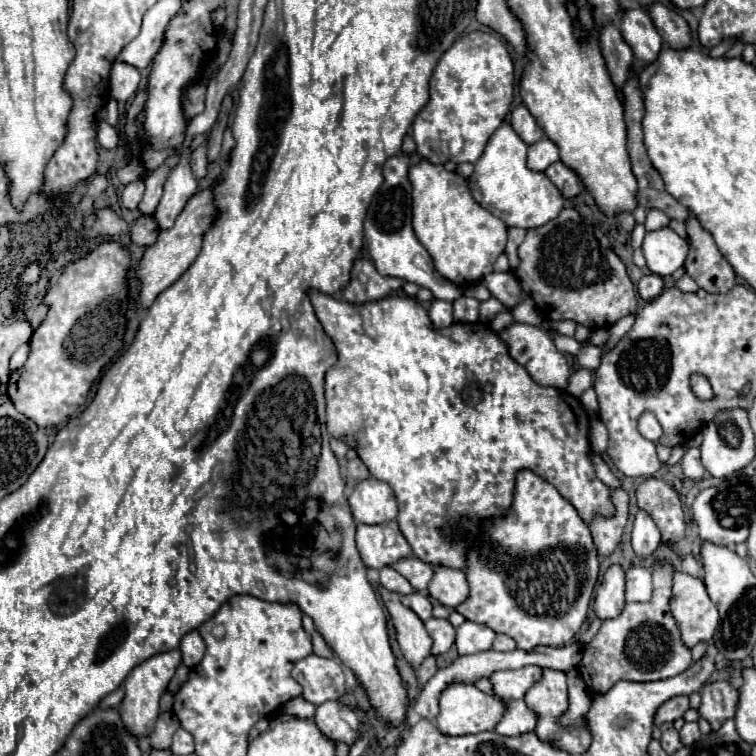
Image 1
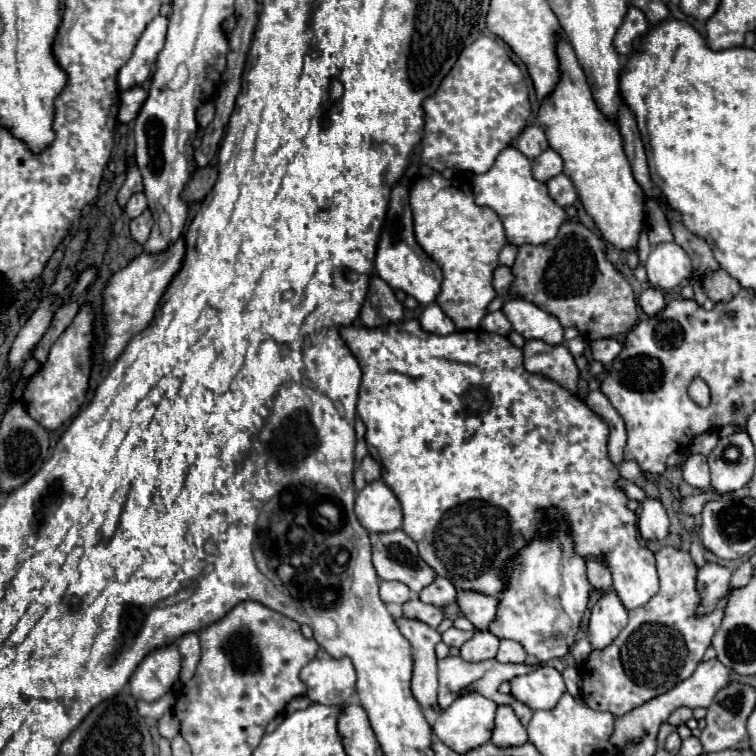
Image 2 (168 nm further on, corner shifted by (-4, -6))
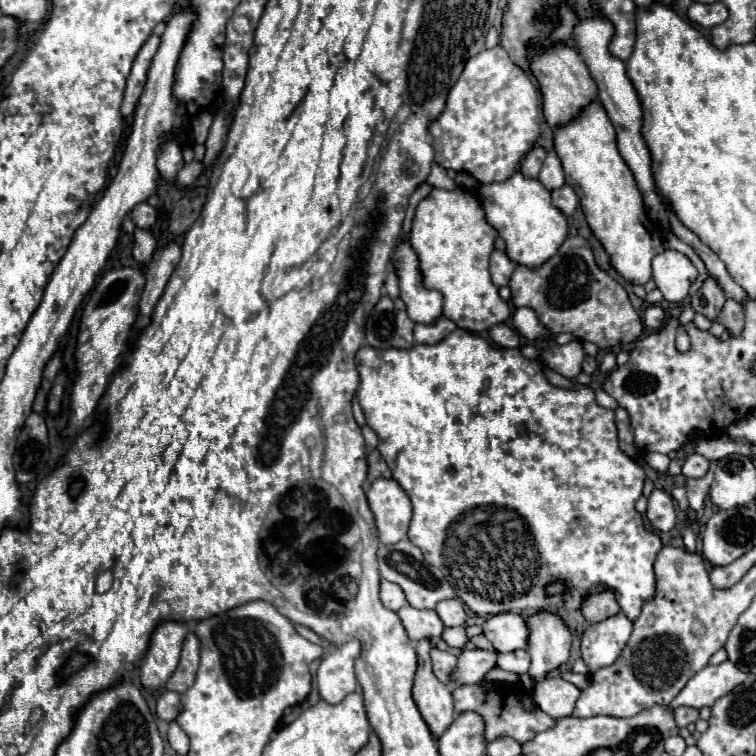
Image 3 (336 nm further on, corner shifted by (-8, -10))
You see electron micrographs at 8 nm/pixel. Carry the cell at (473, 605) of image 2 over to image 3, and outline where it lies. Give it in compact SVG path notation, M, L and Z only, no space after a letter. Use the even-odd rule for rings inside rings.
M504 612L488 618L484 624L484 636L494 644L496 652L514 652L528 646L528 624L516 612Z

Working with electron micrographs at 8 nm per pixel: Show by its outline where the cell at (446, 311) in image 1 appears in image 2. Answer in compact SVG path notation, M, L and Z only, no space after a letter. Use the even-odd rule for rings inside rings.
M436 302L428 304L426 310L420 314L418 320L420 320L420 326L422 326L426 332L432 332L432 334L442 334L442 336L446 336L446 334L452 334L452 332L456 330L452 318L450 318Z

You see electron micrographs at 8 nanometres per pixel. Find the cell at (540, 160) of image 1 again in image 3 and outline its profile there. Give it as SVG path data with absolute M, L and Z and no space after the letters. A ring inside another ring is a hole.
M548 152L540 176L538 180L548 188L548 190L556 190L560 186L564 186L564 172L562 172L562 164L560 158L556 156L556 152Z

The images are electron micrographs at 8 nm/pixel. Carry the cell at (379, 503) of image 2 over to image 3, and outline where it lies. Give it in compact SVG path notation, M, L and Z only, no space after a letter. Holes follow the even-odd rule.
M374 480L368 490L368 504L376 516L382 544L396 544L406 538L412 518L412 504L396 480Z

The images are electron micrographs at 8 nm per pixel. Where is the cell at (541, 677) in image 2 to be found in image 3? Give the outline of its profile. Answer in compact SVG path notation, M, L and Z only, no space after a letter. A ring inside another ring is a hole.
M548 678L534 688L536 704L552 718L570 716L578 696L580 690L564 678Z

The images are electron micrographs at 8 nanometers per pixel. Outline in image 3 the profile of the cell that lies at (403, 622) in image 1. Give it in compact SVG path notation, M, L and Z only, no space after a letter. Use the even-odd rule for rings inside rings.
M420 640L416 646L418 670L414 678L414 702L434 740L438 740L454 720L454 706L450 688L432 674L432 664L428 656L430 648L432 644L428 640Z

